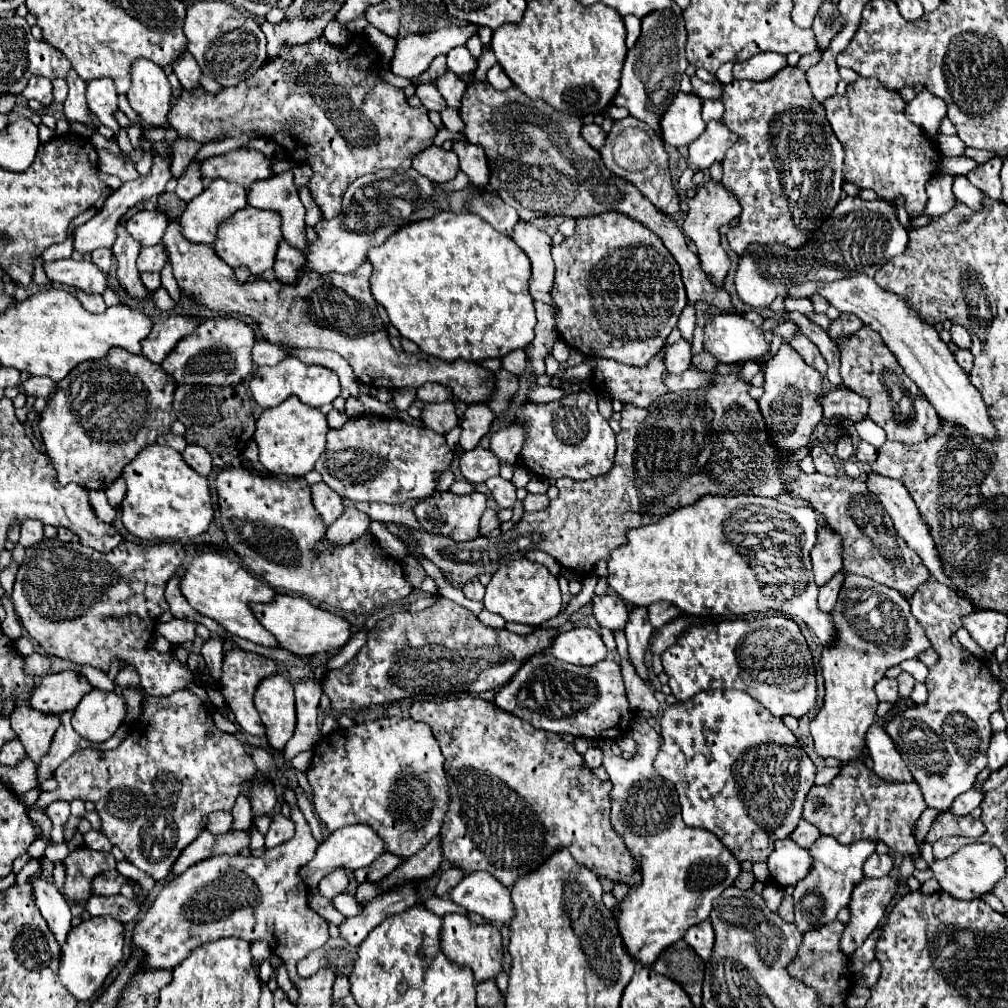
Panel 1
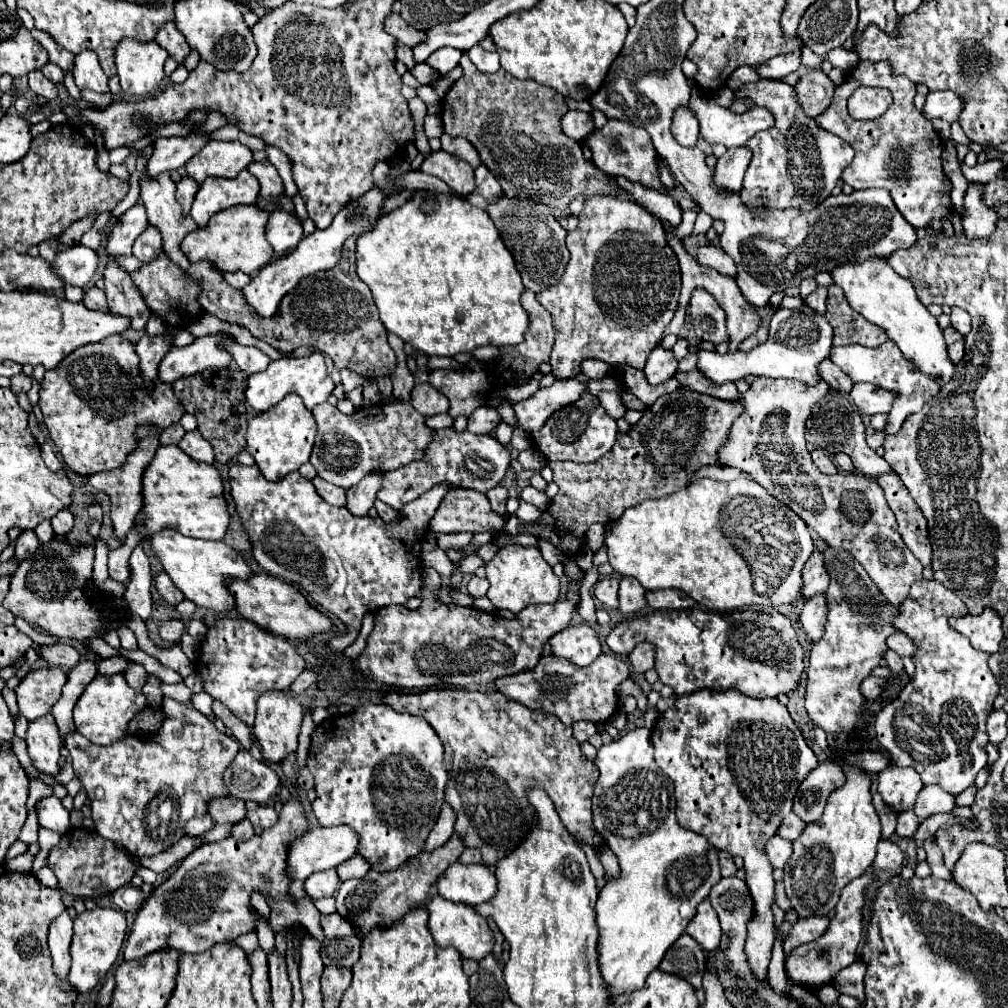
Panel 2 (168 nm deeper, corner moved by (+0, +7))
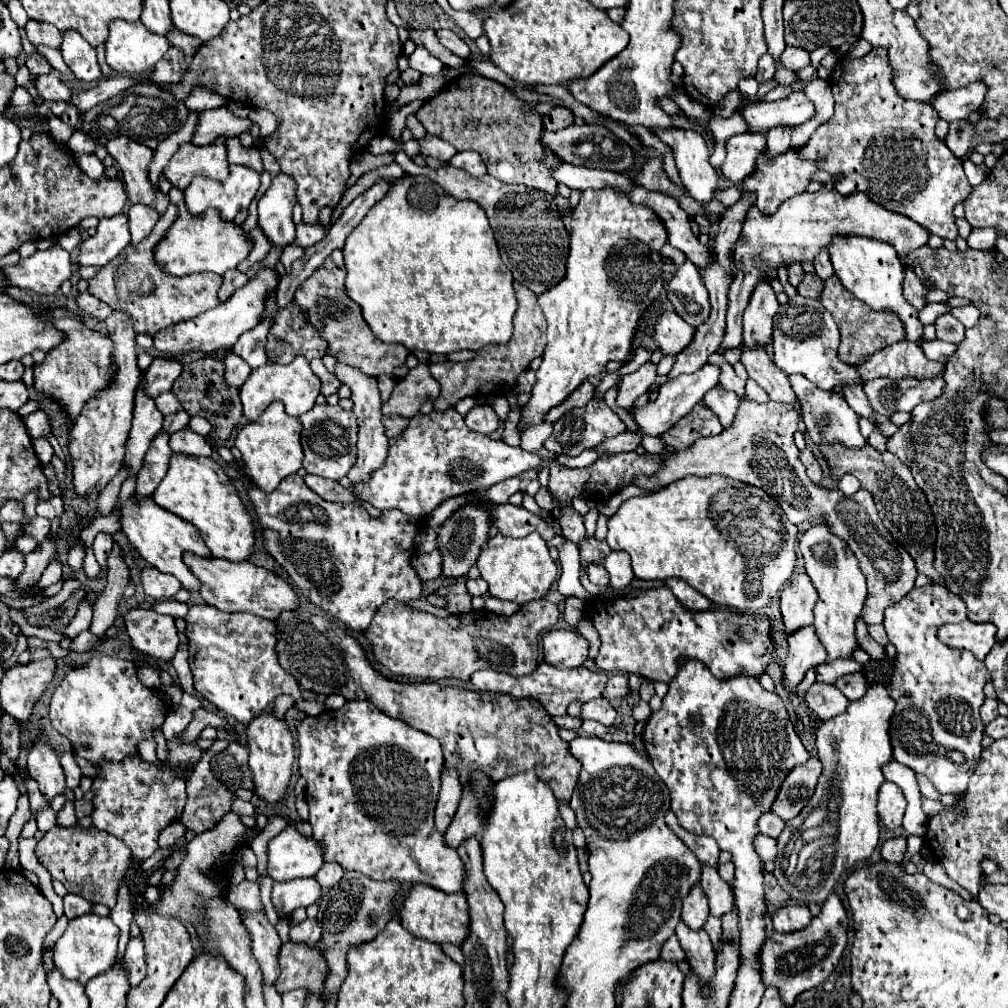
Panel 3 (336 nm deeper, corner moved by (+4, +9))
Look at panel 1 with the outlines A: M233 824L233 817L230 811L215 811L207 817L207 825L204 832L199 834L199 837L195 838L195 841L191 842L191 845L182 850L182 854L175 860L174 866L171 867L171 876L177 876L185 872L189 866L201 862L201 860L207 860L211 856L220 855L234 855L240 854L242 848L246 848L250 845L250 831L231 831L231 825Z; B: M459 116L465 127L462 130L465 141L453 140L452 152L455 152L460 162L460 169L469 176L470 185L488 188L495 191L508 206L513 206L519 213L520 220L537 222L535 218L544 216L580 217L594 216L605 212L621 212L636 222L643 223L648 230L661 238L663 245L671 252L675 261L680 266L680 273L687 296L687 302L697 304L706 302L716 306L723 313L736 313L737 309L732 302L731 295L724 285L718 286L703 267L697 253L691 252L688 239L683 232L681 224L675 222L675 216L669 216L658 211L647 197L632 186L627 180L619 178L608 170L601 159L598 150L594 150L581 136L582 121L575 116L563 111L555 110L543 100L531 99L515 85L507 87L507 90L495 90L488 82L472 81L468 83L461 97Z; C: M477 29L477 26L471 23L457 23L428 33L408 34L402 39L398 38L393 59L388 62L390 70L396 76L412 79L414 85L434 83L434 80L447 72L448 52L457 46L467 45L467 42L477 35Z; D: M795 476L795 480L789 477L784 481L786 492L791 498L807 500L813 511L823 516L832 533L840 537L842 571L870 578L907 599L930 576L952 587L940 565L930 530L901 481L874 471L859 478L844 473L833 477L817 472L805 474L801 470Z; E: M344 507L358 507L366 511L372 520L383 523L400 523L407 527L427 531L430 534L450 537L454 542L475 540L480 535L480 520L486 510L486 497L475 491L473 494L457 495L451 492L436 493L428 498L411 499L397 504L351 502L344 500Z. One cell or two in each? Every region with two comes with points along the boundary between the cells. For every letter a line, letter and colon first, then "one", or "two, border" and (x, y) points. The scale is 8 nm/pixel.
A: two, border (206, 829), (212, 834), (230, 831)
B: two, border (465, 141), (475, 143), (484, 154), (489, 171), (487, 187)
C: two, border (445, 55), (440, 54), (435, 57), (426, 70), (412, 79)
D: two, border (865, 476), (866, 487), (878, 499), (891, 518), (896, 532), (922, 561), (930, 575)
E: two, border (426, 498), (413, 509), (414, 516), (424, 530)

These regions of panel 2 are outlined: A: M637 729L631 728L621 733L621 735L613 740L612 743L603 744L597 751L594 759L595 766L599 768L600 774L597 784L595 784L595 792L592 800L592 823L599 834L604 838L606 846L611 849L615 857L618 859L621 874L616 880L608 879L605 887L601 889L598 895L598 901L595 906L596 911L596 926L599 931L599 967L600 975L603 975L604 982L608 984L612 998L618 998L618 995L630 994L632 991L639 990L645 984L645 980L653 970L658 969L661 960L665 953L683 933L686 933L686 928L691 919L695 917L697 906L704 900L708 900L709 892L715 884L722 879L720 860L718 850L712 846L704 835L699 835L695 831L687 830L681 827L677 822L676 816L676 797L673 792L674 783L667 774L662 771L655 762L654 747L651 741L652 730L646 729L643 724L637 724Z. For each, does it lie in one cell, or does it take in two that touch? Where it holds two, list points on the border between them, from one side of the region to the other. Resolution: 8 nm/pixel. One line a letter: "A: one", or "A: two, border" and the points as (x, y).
A: one

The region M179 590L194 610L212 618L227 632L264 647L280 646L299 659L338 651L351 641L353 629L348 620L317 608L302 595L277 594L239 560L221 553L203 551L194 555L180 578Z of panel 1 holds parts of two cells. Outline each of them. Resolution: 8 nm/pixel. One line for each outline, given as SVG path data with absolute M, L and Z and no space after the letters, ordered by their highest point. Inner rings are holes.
M211 551L198 553L191 559L191 564L187 566L185 574L180 578L179 590L194 610L212 618L227 632L264 647L278 647L273 634L259 623L250 610L251 602L262 604L272 602L276 592L274 588L267 585L267 582L250 573L239 560Z
M276 593L272 602L251 602L250 610L259 623L273 634L278 646L292 652L299 659L302 659L301 656L307 659L312 655L318 656L321 652L338 651L351 641L353 629L348 620L317 608L302 595Z

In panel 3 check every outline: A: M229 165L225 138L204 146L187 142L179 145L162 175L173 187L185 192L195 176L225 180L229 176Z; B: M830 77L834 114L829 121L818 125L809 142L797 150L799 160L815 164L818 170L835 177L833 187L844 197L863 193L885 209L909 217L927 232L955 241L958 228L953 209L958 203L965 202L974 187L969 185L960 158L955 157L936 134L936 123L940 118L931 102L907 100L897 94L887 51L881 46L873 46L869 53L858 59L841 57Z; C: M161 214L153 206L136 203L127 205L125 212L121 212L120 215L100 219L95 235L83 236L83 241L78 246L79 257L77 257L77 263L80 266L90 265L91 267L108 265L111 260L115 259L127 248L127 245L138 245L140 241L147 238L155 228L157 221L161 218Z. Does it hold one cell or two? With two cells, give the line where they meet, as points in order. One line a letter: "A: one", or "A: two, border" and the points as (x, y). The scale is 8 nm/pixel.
A: one
B: one
C: two, border (125, 212), (128, 228), (131, 243)

